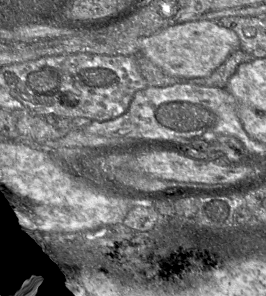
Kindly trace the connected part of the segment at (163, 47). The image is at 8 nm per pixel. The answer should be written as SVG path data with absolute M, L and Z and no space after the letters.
M198 20L169 26L144 38L140 55L145 56L166 74L180 80L211 75L234 51L240 49L238 35L218 21Z

